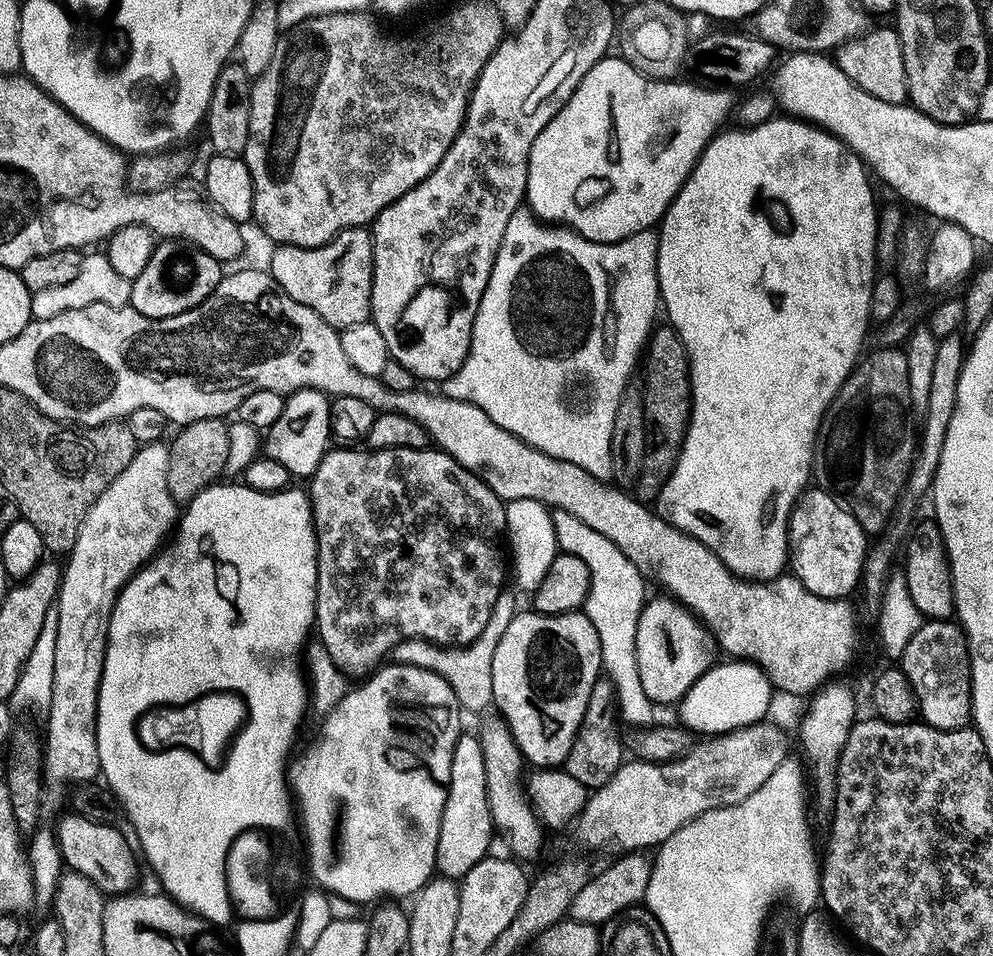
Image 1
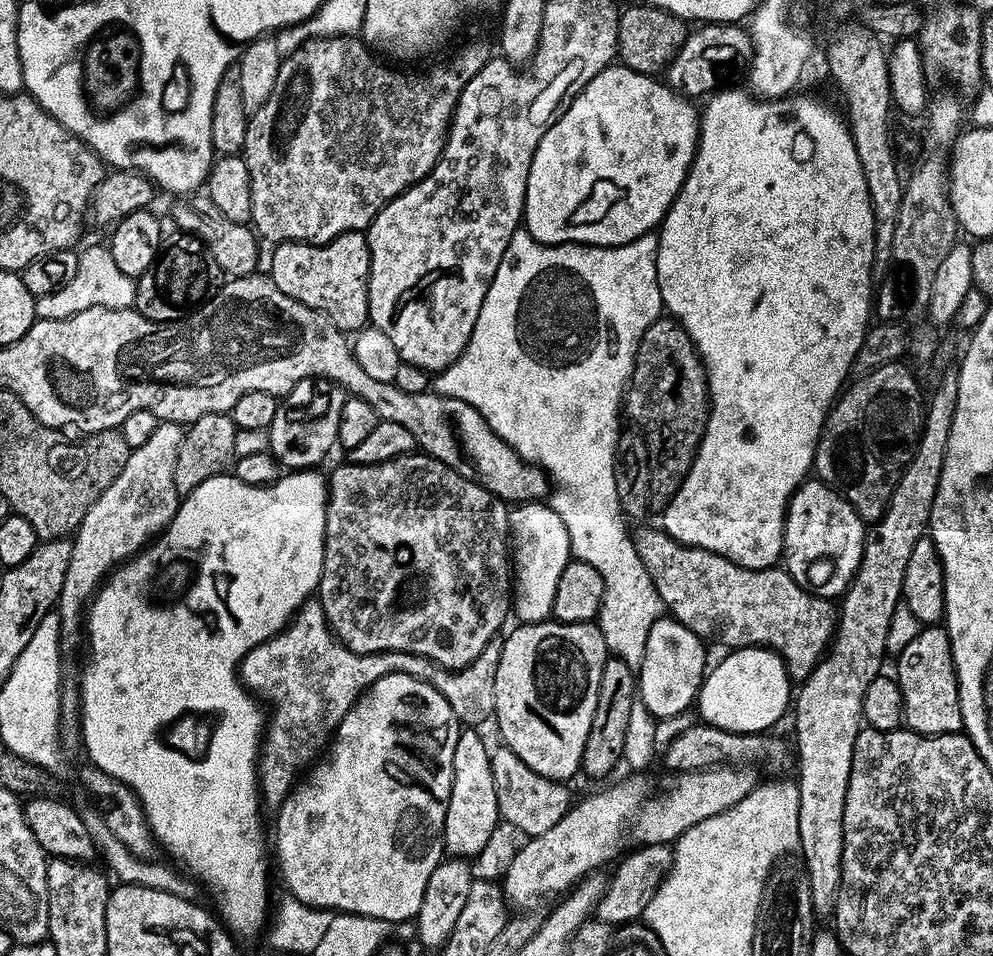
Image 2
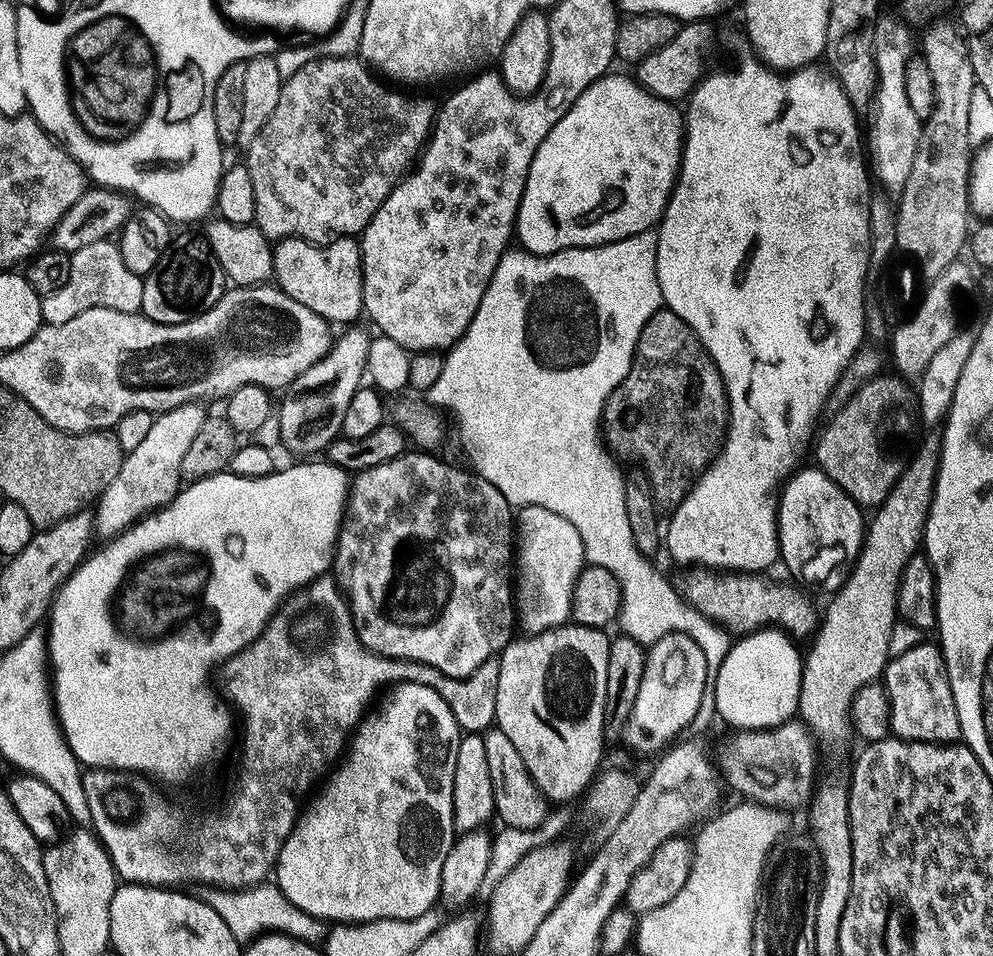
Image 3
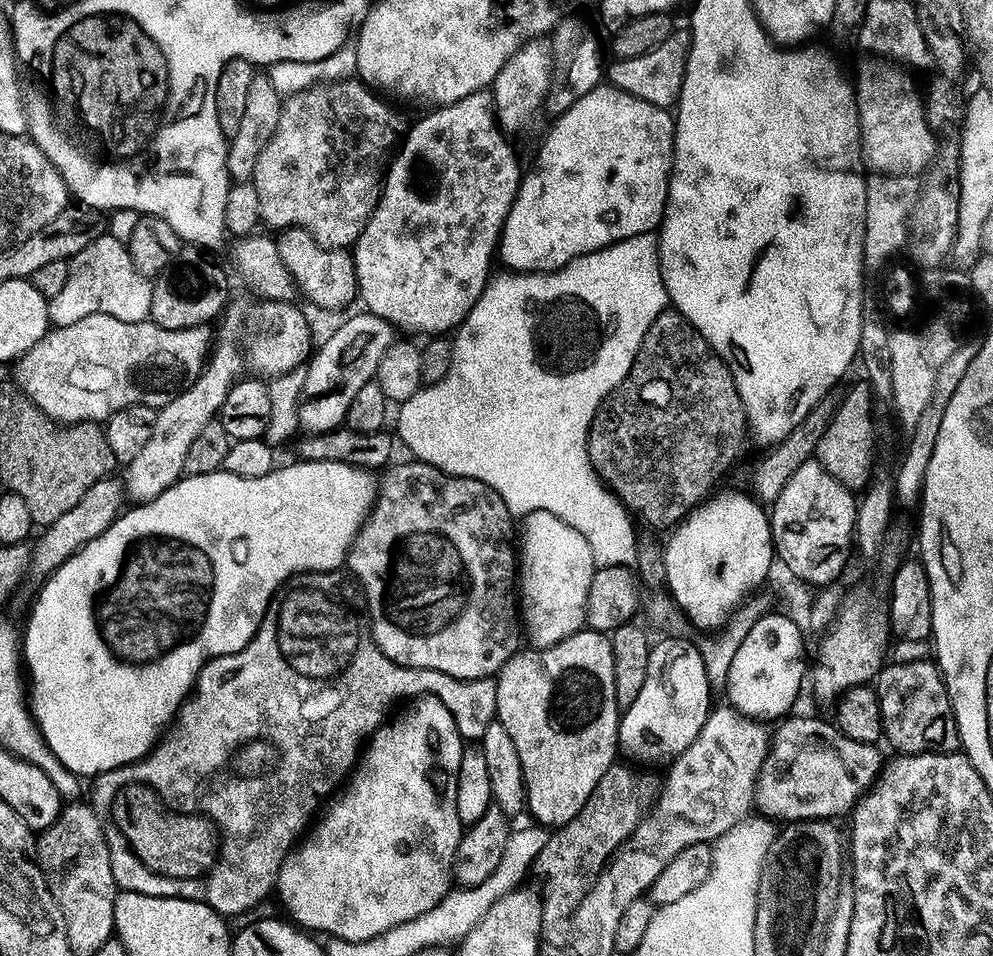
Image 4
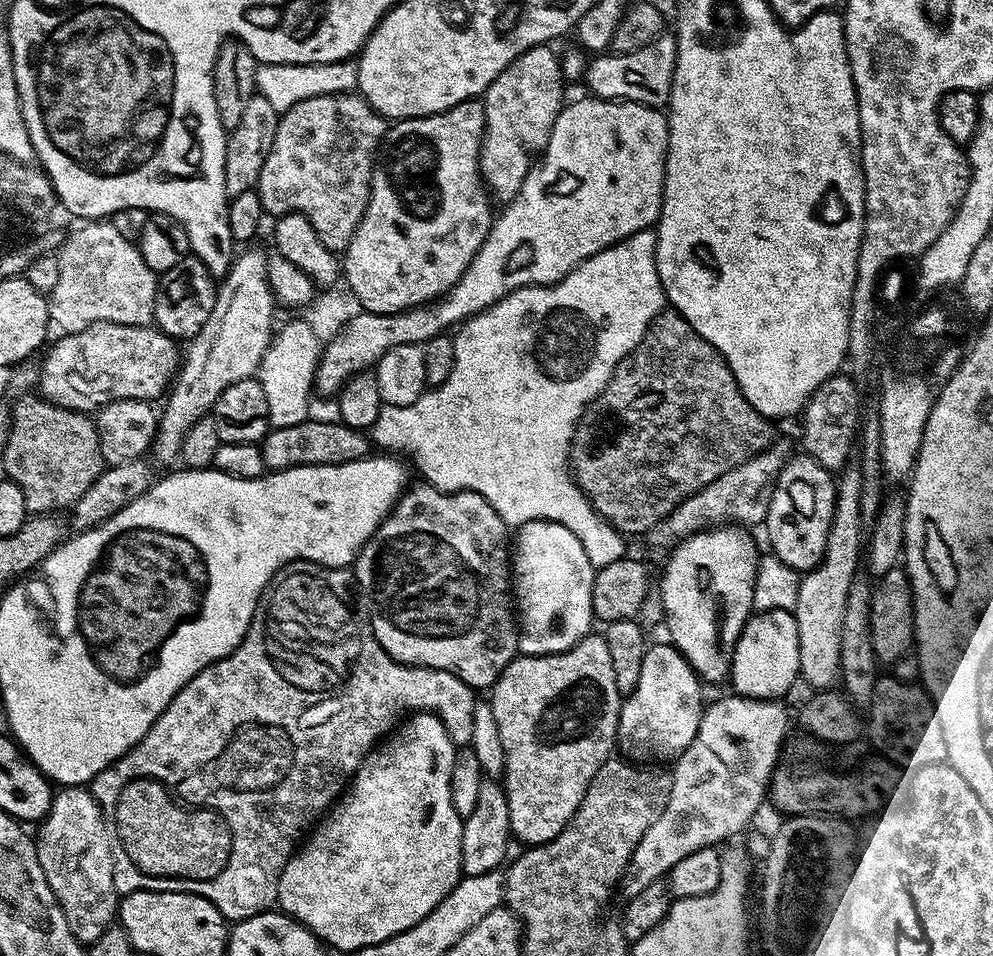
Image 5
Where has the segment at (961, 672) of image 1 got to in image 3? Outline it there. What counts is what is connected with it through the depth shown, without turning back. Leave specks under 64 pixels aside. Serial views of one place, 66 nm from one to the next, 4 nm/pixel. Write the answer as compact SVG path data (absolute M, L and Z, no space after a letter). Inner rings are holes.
M925 642L906 650L906 654L891 657L884 667L882 683L889 700L888 726L895 739L931 744L951 744L961 739L944 653L935 643Z

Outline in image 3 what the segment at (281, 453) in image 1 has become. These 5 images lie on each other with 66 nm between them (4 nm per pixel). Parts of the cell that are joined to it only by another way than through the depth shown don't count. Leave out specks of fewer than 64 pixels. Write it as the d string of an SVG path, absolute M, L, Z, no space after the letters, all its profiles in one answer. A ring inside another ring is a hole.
M352 326L335 337L334 343L320 361L310 370L306 370L293 384L289 384L283 393L284 401L279 401L280 444L290 451L297 452L297 457L308 458L311 452L323 453L328 444L341 435L342 414L350 398L362 386L368 367L369 333Z

